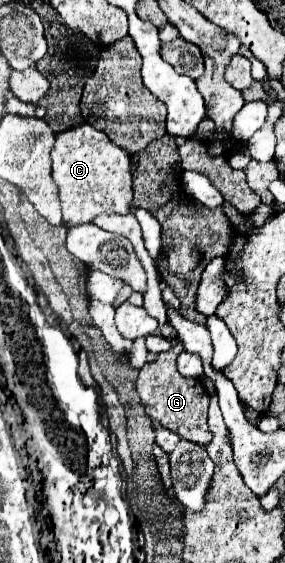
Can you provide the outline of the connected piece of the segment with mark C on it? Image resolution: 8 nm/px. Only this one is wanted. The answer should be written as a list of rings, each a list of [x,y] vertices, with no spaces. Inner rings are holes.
[[[88,122],[56,134],[56,144],[52,148],[52,178],[58,186],[62,224],[66,228],[88,224],[102,212],[128,214],[134,208],[132,156]]]

